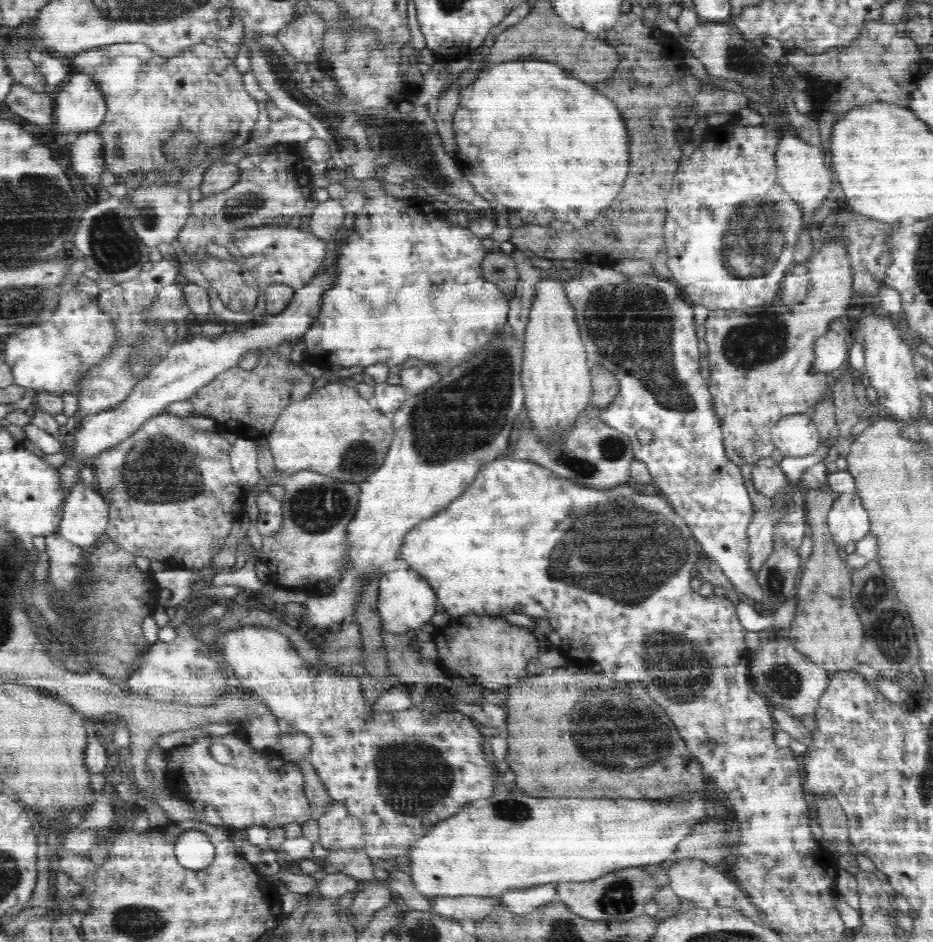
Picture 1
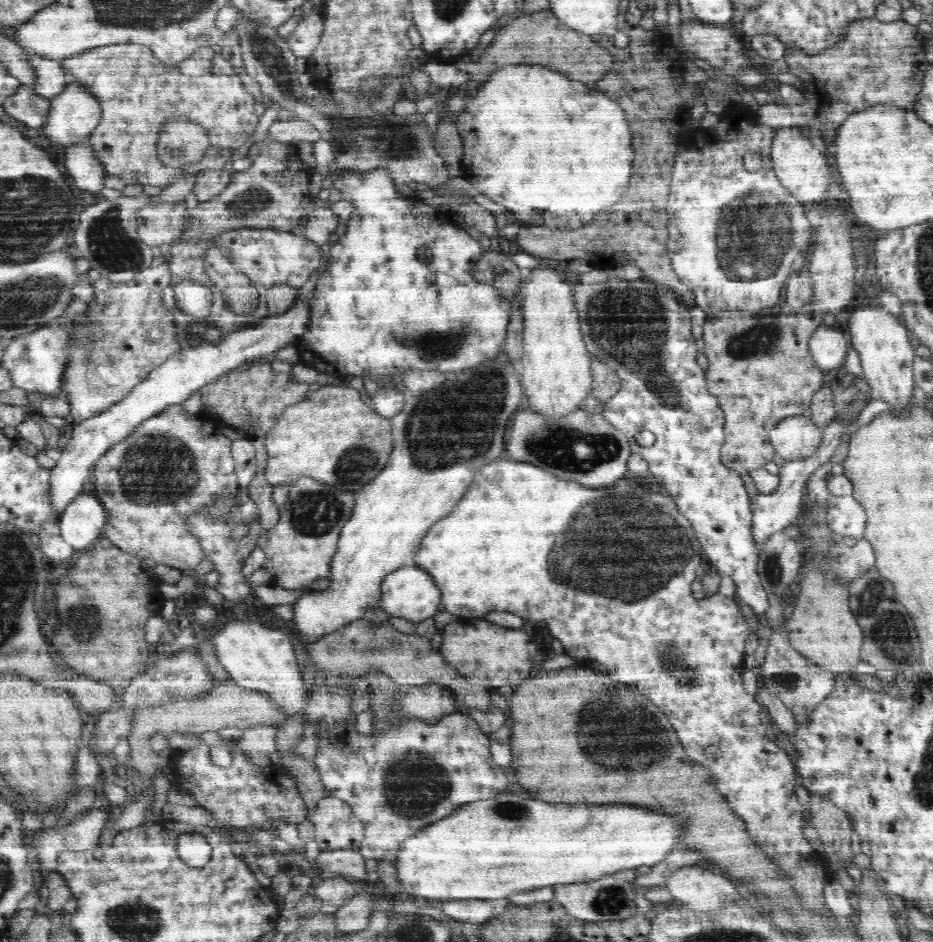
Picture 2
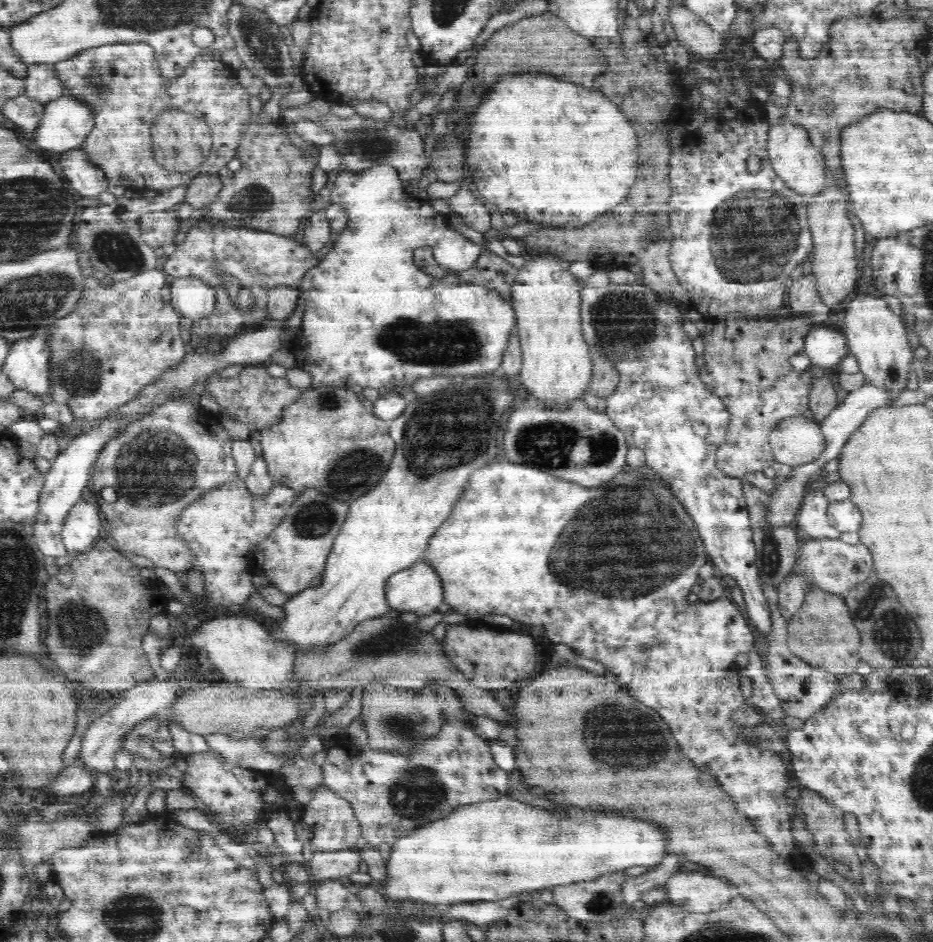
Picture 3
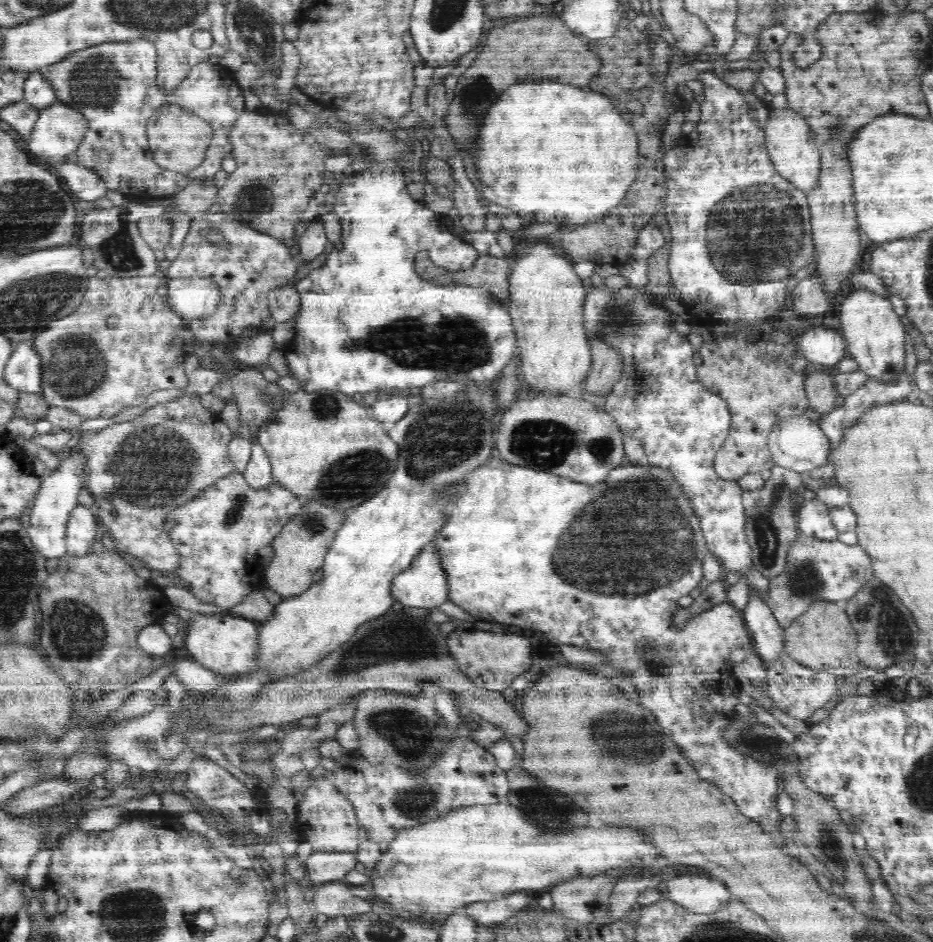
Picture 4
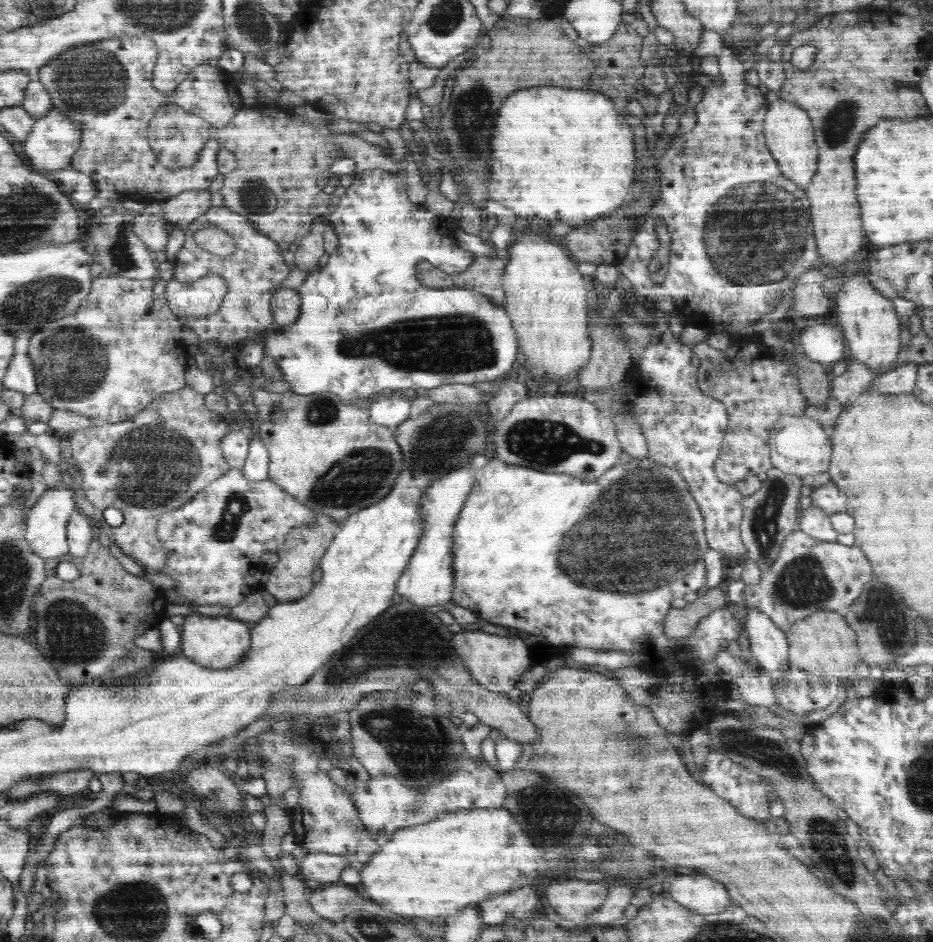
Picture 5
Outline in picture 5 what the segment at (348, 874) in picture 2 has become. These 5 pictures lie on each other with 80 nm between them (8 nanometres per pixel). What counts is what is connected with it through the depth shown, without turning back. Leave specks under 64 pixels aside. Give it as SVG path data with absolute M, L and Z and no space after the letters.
M327 852L308 853L302 860L298 876L302 880L316 880L321 884L340 882L340 872L347 866L348 855Z

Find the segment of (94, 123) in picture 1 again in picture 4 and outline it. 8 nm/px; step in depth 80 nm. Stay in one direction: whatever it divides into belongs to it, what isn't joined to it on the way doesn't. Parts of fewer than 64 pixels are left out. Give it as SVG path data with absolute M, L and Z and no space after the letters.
M56 101L48 108L39 112L38 120L27 139L28 152L42 158L38 164L50 167L50 164L62 164L64 160L69 160L72 153L79 147L88 130L88 121L80 114L80 111L68 104Z

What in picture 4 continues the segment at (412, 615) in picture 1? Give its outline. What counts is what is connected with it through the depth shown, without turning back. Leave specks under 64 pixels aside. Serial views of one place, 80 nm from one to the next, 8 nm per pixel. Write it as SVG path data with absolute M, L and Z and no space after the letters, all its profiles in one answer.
M434 539L423 546L419 556L416 556L412 564L392 580L390 588L390 594L394 597L396 607L402 608L416 607L433 610L438 608L440 604L448 602L448 592L448 575L442 568L442 560Z

